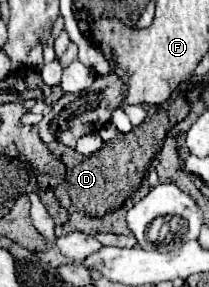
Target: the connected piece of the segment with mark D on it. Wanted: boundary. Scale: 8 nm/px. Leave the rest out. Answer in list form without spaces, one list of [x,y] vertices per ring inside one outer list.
[[[168,102],[162,106],[152,106],[148,110],[146,120],[140,126],[134,126],[132,132],[122,134],[118,132],[116,138],[106,140],[102,148],[90,156],[80,156],[72,148],[64,146],[62,142],[54,140],[48,144],[48,148],[60,156],[60,160],[66,164],[66,182],[54,188],[56,200],[68,210],[70,220],[58,230],[58,236],[70,234],[70,232],[84,232],[84,234],[96,234],[96,232],[112,232],[112,234],[128,234],[126,220],[104,220],[108,212],[120,208],[140,186],[142,178],[146,176],[152,158],[162,148],[162,138],[172,126],[172,108]]]

